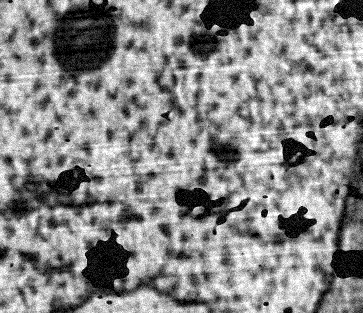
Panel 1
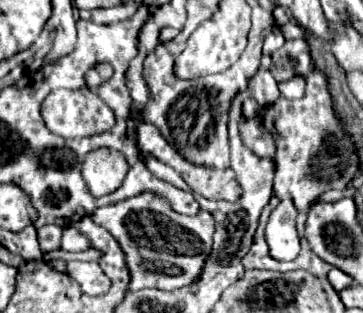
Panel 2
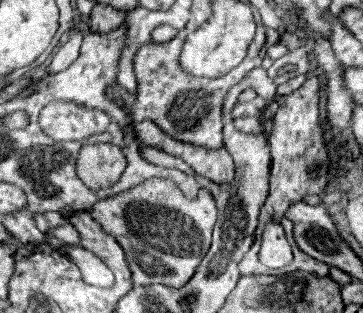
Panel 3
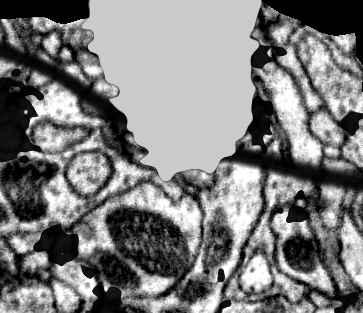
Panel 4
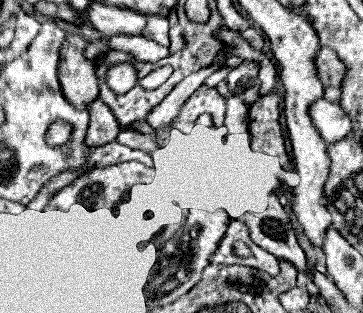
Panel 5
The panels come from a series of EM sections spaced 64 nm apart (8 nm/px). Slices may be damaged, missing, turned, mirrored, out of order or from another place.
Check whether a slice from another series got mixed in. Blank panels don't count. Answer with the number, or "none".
1

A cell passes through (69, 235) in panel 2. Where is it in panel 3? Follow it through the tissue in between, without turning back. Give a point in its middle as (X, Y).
(67, 235)

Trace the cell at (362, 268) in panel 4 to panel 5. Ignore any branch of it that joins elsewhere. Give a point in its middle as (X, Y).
(349, 272)

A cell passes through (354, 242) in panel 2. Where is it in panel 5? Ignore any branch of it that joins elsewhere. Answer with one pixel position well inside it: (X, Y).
(270, 230)

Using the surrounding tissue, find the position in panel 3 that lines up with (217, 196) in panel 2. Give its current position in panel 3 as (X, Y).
(219, 181)

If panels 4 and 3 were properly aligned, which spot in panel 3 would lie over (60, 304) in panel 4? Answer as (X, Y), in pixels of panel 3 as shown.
(84, 273)

